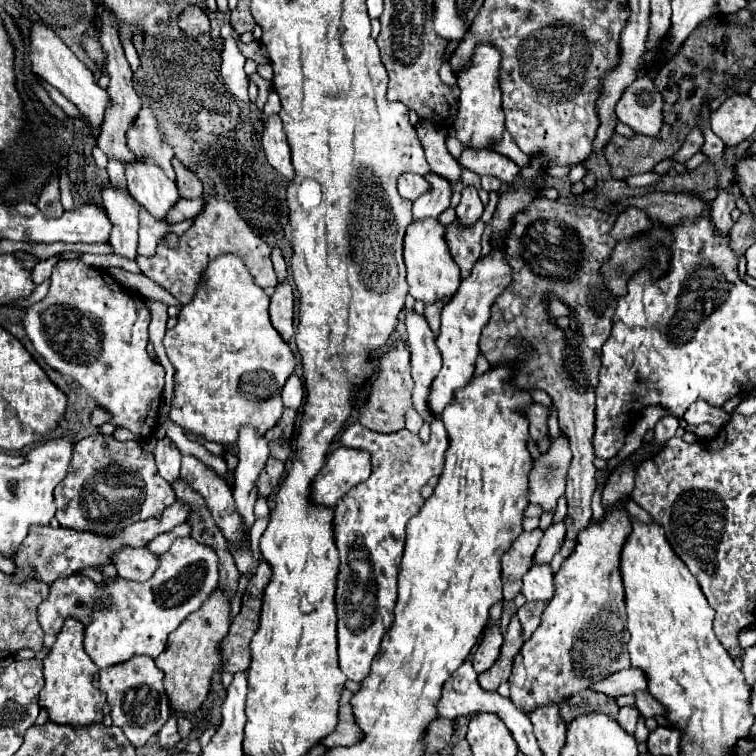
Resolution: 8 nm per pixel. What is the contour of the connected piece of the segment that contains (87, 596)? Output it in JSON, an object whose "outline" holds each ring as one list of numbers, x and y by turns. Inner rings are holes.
{"outline":[[73,574,69,578,57,578,51,588,49,588,49,596,45,602,41,602,41,606,37,608,37,620,43,628,43,632,47,634,59,634,65,616,67,618,75,618,79,620,83,626,87,626,91,622,91,614,97,608,109,608,111,600,109,600,109,592,101,586,97,586,91,578,83,576,83,574]]}

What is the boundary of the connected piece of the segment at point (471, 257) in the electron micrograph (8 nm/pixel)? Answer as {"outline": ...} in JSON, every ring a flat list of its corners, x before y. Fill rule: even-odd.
{"outline":[[457,222,447,226,447,244,449,244,453,260,461,268,463,280,471,274,473,264,479,260,483,226,485,226,483,222,477,222,473,228,469,228,469,232,461,232,461,228,457,228]]}

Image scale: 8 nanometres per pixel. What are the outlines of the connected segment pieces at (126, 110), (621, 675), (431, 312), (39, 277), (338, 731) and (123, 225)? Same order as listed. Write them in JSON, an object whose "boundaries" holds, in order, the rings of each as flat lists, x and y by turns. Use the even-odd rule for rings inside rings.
{"boundaries":[[[103,14,103,18,105,18,105,32,101,32,101,44,105,44,105,50,107,50,105,72,111,76,111,82,109,82,109,88,107,88,107,94,109,94,111,102,105,110,105,120,101,124,101,134,99,134,97,146,109,158,117,158,119,162,125,162,125,160,135,158,133,152,127,146,127,128,129,128,129,124,133,124,133,116,137,116,137,108,141,108,141,100,135,94,135,88,133,88,133,82,131,82,131,70,129,70,129,64,125,60,125,52,123,52,123,46,119,42,117,30,113,28,113,22,109,20,109,14]],[[627,668,627,670,613,674,613,676,607,676,605,680,601,680,597,684,591,684,589,688,615,698,621,694,635,694,637,690,647,690,647,684,645,684,645,676,641,670]],[[443,300,443,302,435,302,435,304,431,304,431,306,425,306,425,310,423,310,423,316,425,316,425,320,427,320,427,324,429,324,429,328,433,330,433,334,437,336,439,334,439,318,441,318,441,310,443,310,443,306,447,304,449,300]],[[57,255,48,258,45,261,40,261,34,268,34,284,35,286,41,284,52,275,52,270,59,261]],[[345,690,339,700,339,722,337,722,335,730,321,740,321,744,325,744,327,748,349,746,349,744,355,744,357,740,361,740,361,730,357,728,357,724,353,720,353,712,349,710,349,698,351,698,351,692]],[[107,182,103,186,103,200,105,200,105,212,113,224,111,230,111,238,109,244,115,248,115,254,119,256,127,256,127,258,135,258,137,256,137,230,139,230,139,204,137,200,133,200,123,188]]]}

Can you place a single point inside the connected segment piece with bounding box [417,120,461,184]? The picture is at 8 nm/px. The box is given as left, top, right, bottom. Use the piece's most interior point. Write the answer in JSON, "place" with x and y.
{"place":[433,139]}

